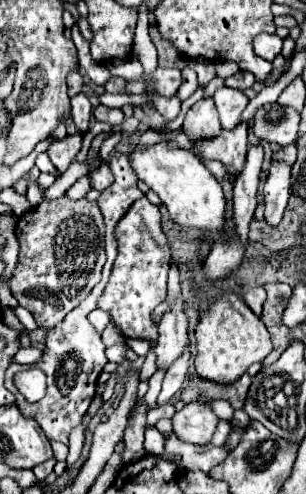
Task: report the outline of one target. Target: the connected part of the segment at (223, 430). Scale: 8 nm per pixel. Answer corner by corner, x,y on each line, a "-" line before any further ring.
220,420
216,428
216,432
214,433
214,436
212,437
212,440
208,444
202,446
202,448
200,448
200,452
202,450
206,450
206,448
211,448
212,446
223,445
226,442
229,433
232,430
234,430
234,428
235,427
231,424
230,421

